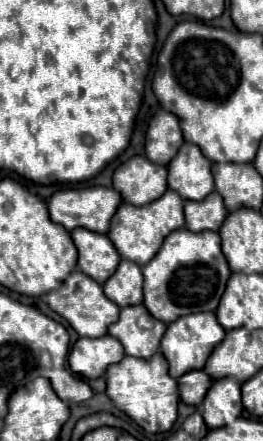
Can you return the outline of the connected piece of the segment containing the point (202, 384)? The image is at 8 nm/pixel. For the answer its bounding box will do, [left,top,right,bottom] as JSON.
[177,371,213,405]

